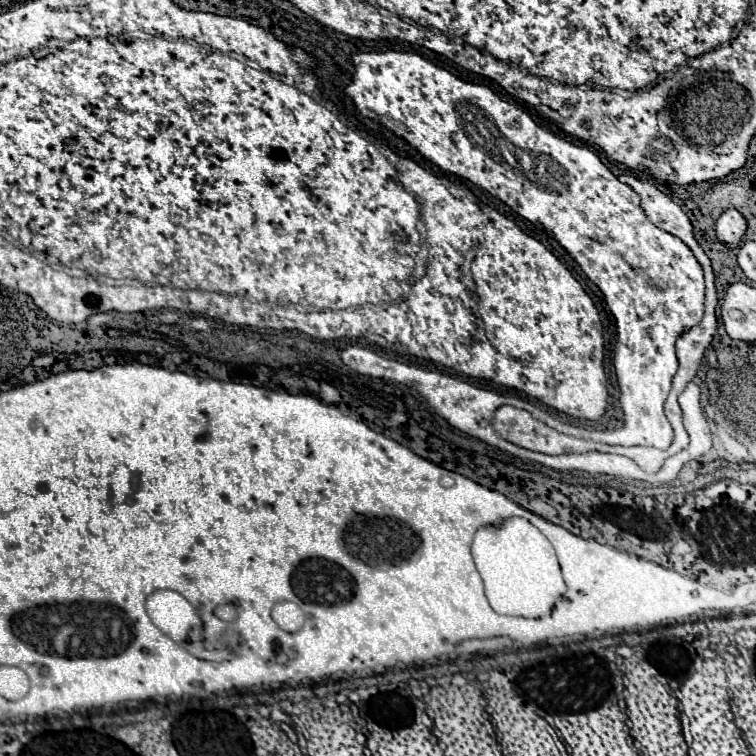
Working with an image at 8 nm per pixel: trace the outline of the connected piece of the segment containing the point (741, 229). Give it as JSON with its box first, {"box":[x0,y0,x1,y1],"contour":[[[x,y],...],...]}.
{"box":[716,208,746,248],"contour":[[[730,208],[716,220],[716,236],[726,248],[736,248],[746,234],[746,226],[746,218],[738,210]]]}

